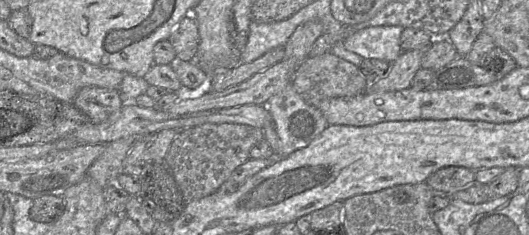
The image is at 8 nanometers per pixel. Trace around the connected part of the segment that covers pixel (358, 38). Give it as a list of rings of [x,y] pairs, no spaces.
[[[376,26],[360,29],[343,42],[333,45],[330,52],[361,68],[364,59],[380,59],[394,63],[400,56],[401,26]]]

